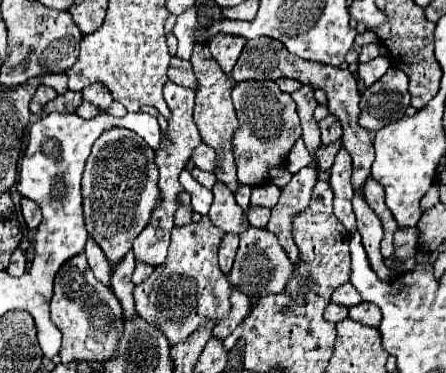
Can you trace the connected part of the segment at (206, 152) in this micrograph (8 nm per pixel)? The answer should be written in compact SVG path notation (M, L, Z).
M199 145L191 153L191 161L201 171L213 171L215 169L215 151L211 147L207 147L207 145Z

